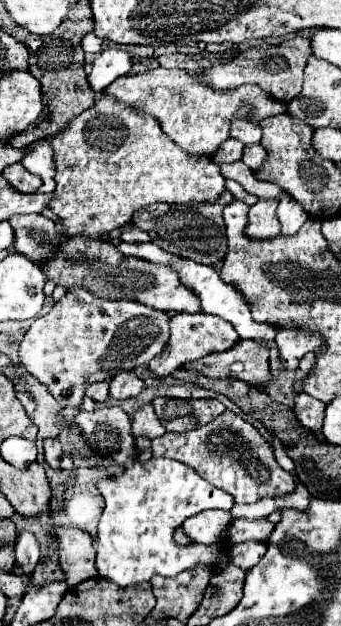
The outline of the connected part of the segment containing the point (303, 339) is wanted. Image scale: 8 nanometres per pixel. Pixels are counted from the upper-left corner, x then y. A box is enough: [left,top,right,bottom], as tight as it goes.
[278,328,324,370]

